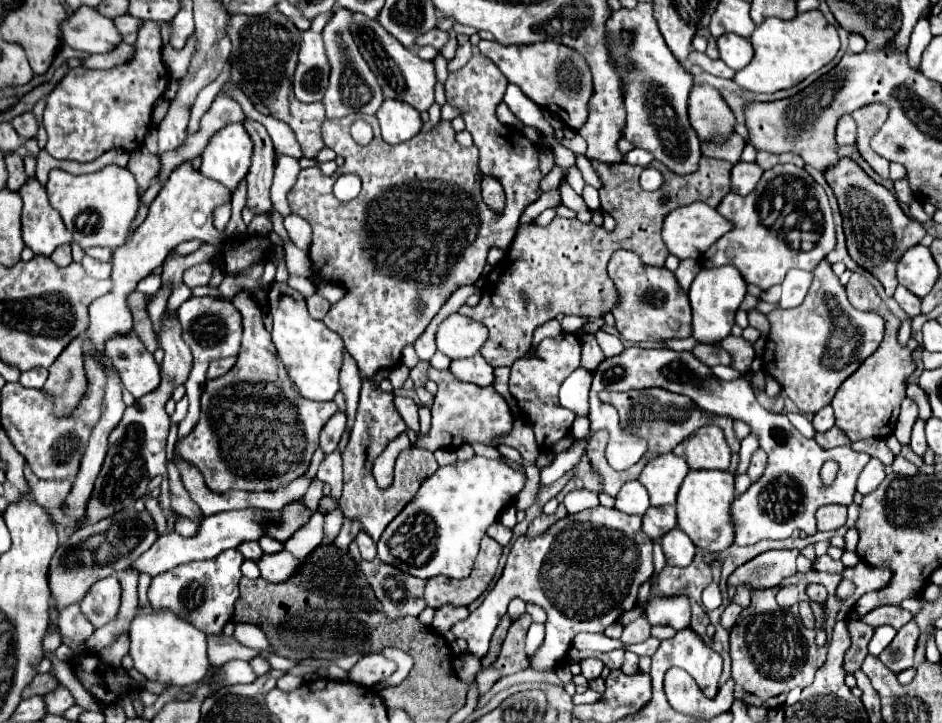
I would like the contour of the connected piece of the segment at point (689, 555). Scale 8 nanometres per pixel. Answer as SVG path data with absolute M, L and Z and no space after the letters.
M680 528L670 530L670 532L660 540L660 544L662 544L662 548L664 548L664 556L666 556L666 562L668 562L668 564L688 566L688 564L694 560L696 546L694 546L694 542L692 542Z

